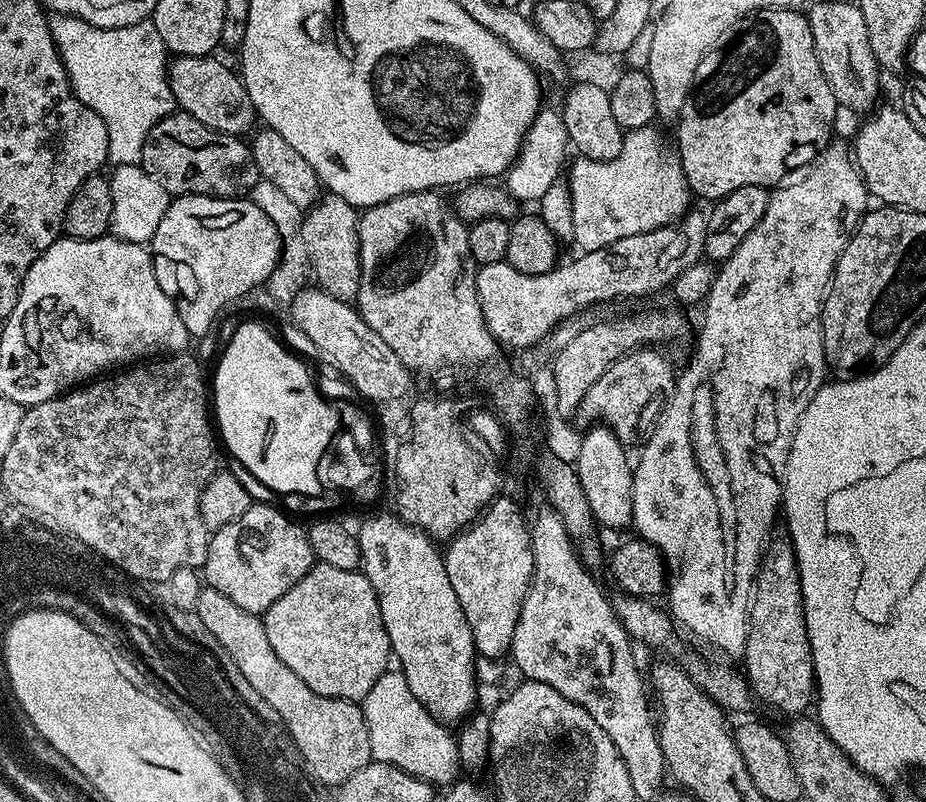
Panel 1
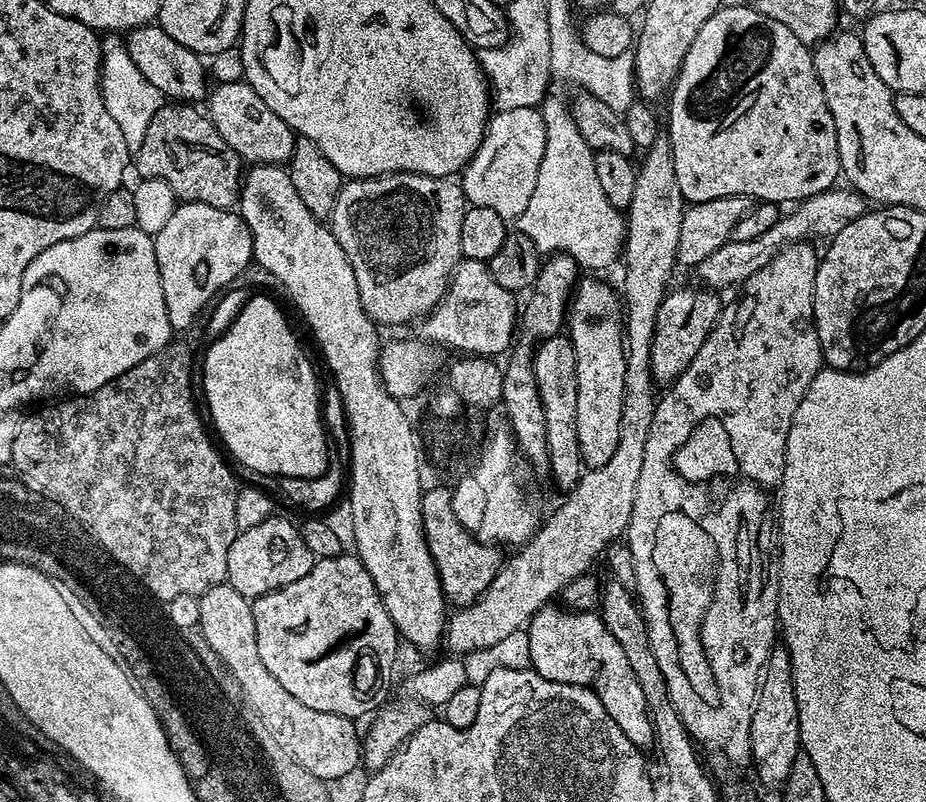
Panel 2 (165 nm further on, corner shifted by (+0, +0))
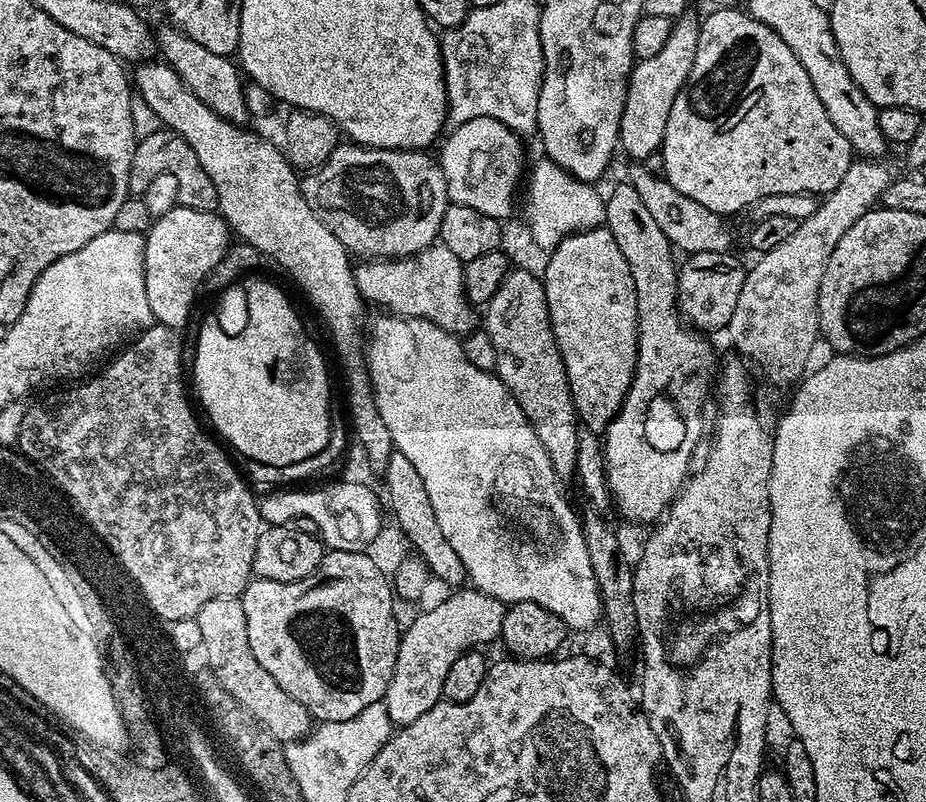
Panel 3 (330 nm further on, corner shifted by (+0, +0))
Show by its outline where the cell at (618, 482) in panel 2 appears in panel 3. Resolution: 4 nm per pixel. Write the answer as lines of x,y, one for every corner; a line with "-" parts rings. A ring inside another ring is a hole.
471,586
461,587
453,592
456,592
453,596
448,596
441,604
426,609
421,616
413,618
409,628
407,625
403,629
398,646
398,658
394,662
394,674
390,678
390,686
383,699
388,717
392,719
393,725
403,726
414,722
414,718
422,718
422,714
426,714
426,710
430,710
430,706
440,703
444,694
446,673
450,671
450,666
458,660
462,653
479,649
484,646
480,644
488,644
491,640
494,642
500,640
506,607
504,601

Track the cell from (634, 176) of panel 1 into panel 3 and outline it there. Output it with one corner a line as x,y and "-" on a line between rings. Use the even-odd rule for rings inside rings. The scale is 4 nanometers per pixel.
541,158
533,168
531,165
526,188
527,184
528,205
524,212
528,215
528,232
538,247
545,250
557,248
565,238
573,236
575,232
599,228
604,224
604,200
595,192
596,188
591,183
572,176
552,160

